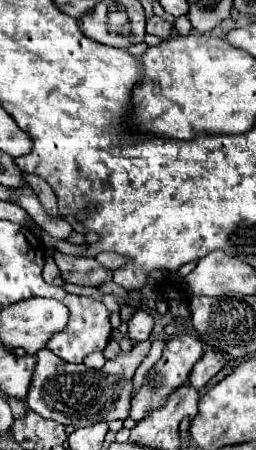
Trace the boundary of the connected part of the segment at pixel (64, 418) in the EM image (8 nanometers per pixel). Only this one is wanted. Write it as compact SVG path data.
M149 340L133 344L133 350L129 354L121 352L117 358L107 360L101 370L87 368L85 364L67 364L51 350L41 350L37 354L37 366L29 388L27 406L43 418L51 418L59 424L73 428L91 426L95 422L125 420L129 416L133 374L143 362L143 358L149 354L149 348Z

